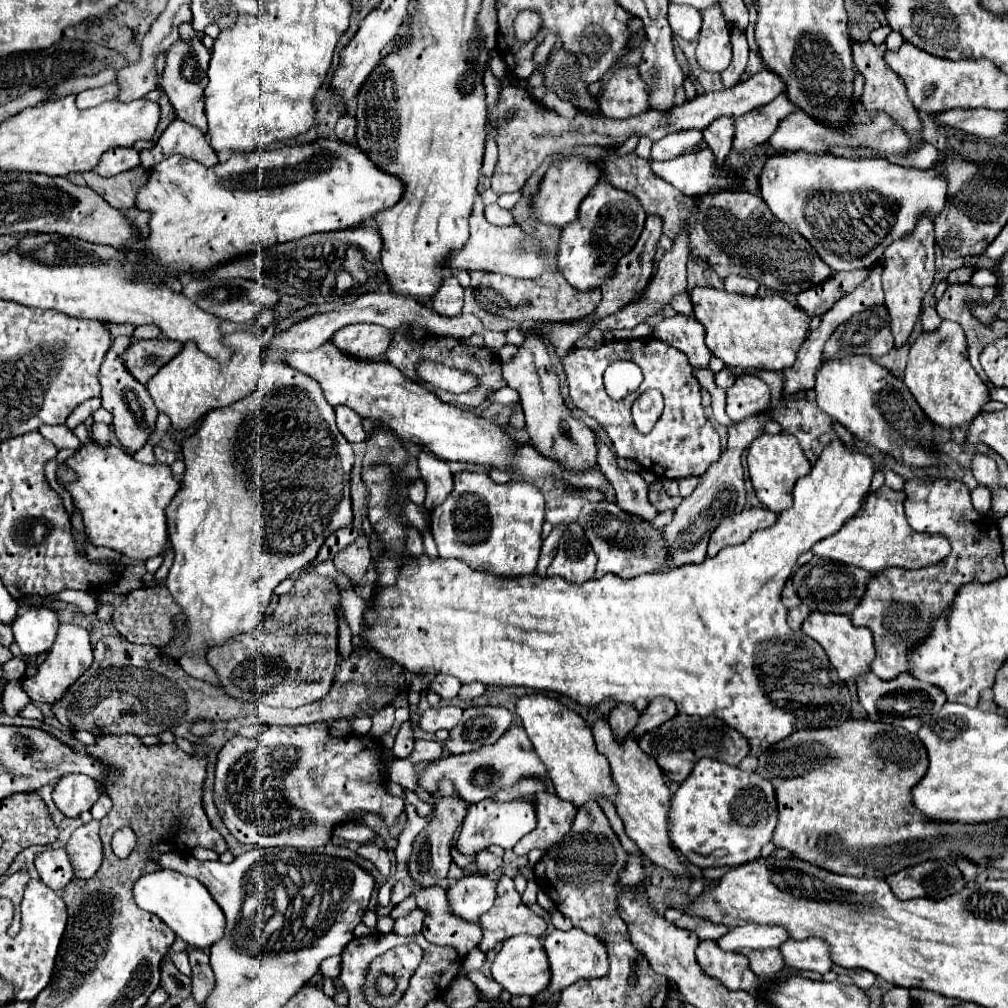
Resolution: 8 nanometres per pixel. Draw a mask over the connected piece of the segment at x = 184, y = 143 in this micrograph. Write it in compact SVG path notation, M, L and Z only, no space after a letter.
M174 119L170 127L162 133L162 137L158 139L156 147L148 151L140 151L140 159L144 167L152 169L156 163L160 163L162 159L174 153L192 157L206 167L214 167L218 163L216 151L208 143L208 135L202 133L192 123L186 123L184 119Z

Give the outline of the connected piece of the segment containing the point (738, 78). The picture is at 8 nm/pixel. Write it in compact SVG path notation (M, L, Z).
M736 31L736 35L732 35L732 47L734 47L732 63L722 73L724 89L730 89L730 87L736 87L738 83L742 83L742 75L744 75L744 69L748 63L748 43L746 43L746 37L742 37L738 31Z

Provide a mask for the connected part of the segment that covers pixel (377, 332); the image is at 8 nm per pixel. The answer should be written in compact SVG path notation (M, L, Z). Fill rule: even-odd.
M368 323L342 327L332 337L332 343L342 351L360 355L360 357L370 357L370 359L380 359L382 353L388 349L390 341L392 341L392 331L388 331L386 327L368 325Z

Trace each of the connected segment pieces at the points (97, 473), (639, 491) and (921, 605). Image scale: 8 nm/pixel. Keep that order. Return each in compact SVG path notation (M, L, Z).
M96 443L82 447L66 463L78 475L76 483L68 485L68 491L82 513L86 533L94 545L110 547L128 559L140 561L156 557L166 549L164 509L180 491L180 483L174 479L170 465L144 465L118 447L104 451Z
M594 433L594 437L598 447L598 467L616 491L616 505L624 511L630 511L632 515L640 515L640 519L652 521L658 511L648 501L648 485L644 483L644 479L638 473L622 471L612 449L600 439L598 433Z
M908 479L906 493L906 517L910 527L918 533L938 533L946 537L952 551L936 565L922 569L892 569L876 573L876 579L868 583L868 595L864 595L860 607L852 613L852 623L864 625L874 635L876 657L872 661L872 673L880 679L894 679L900 673L908 673L908 653L920 645L930 633L930 623L946 609L952 607L956 591L972 581L992 583L1006 577L1002 561L1002 541L998 525L988 515L974 511L970 503L970 489L958 481L942 479Z

